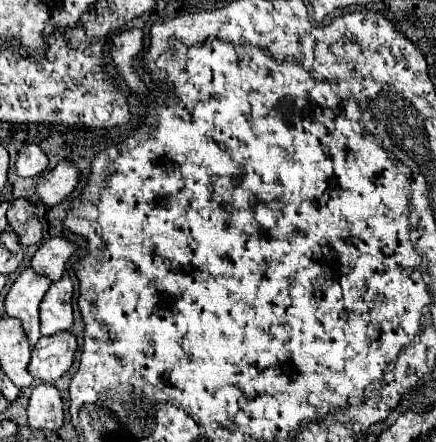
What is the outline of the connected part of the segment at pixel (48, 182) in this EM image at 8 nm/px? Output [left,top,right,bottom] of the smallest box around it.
[36,161,78,207]

